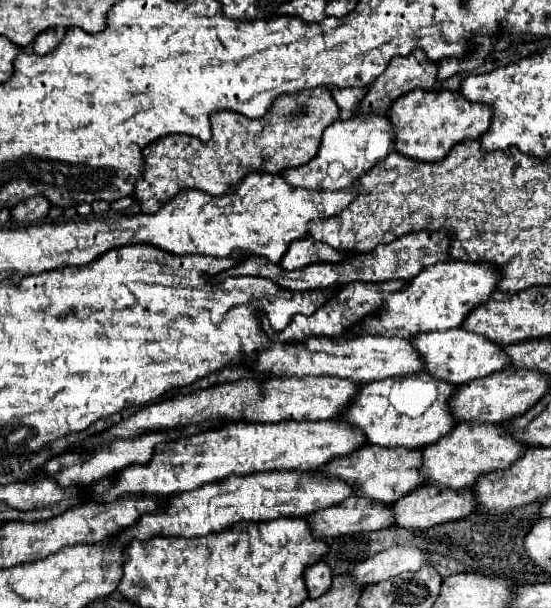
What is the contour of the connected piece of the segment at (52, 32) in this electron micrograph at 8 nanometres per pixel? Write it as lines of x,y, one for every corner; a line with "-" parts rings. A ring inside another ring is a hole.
54,27
54,29
46,29
42,31
42,35
36,37
36,41
32,43
32,49
36,55
46,55
50,51
56,49
56,45
62,41
66,29
64,27

